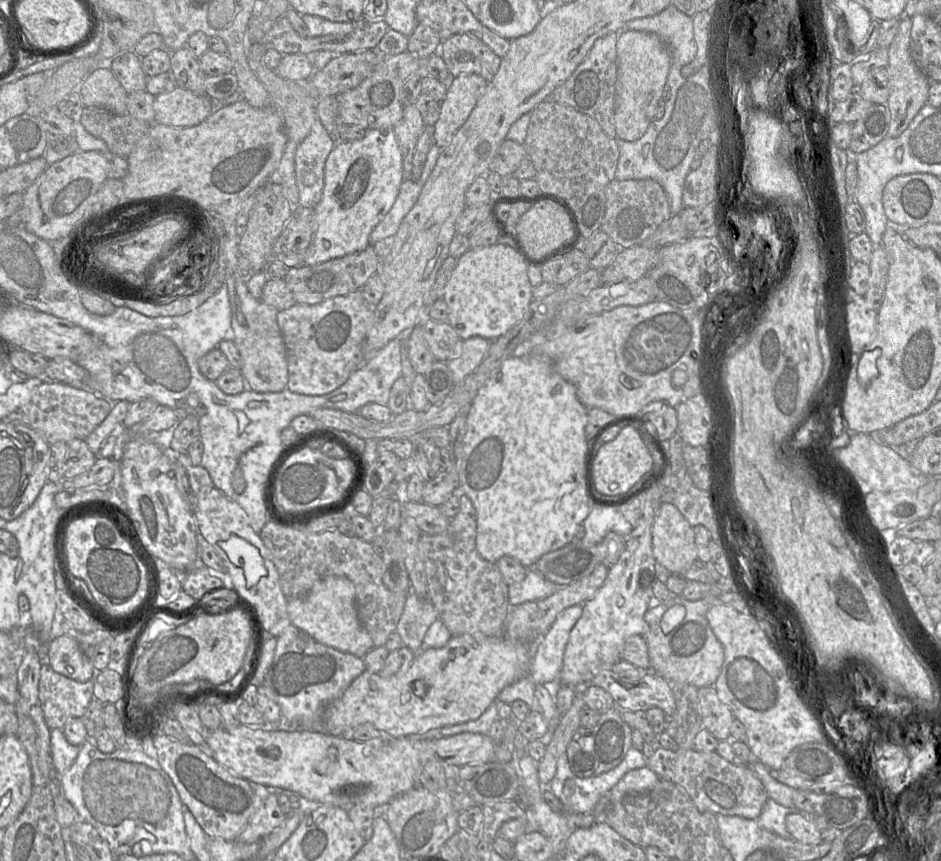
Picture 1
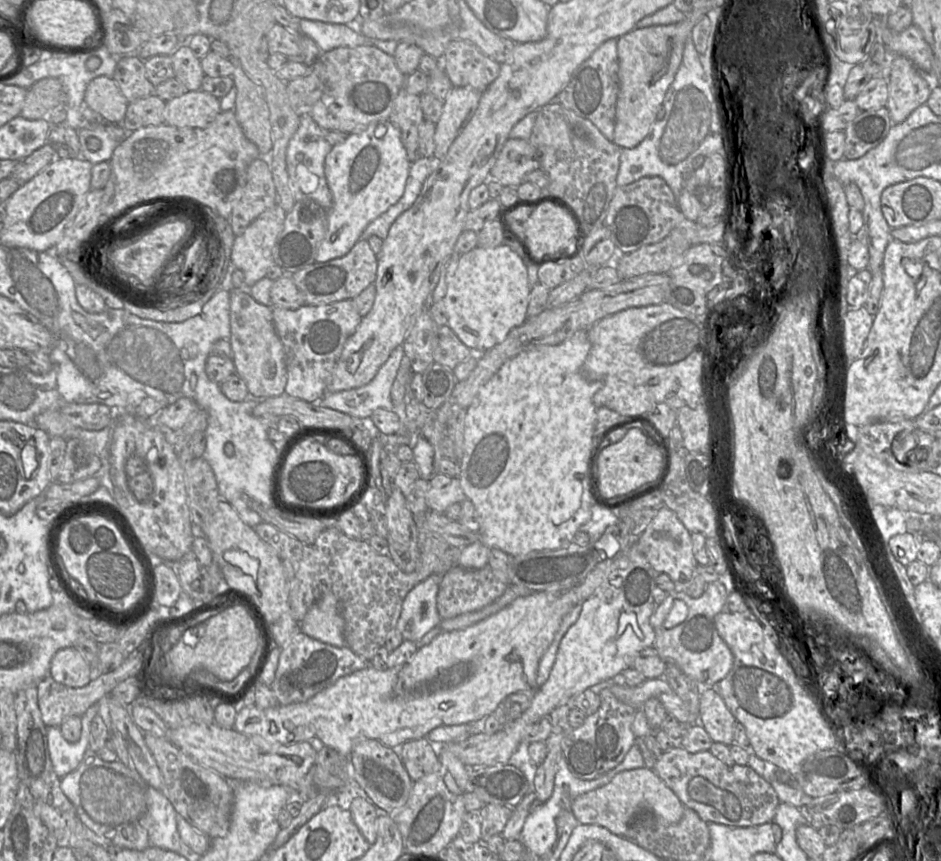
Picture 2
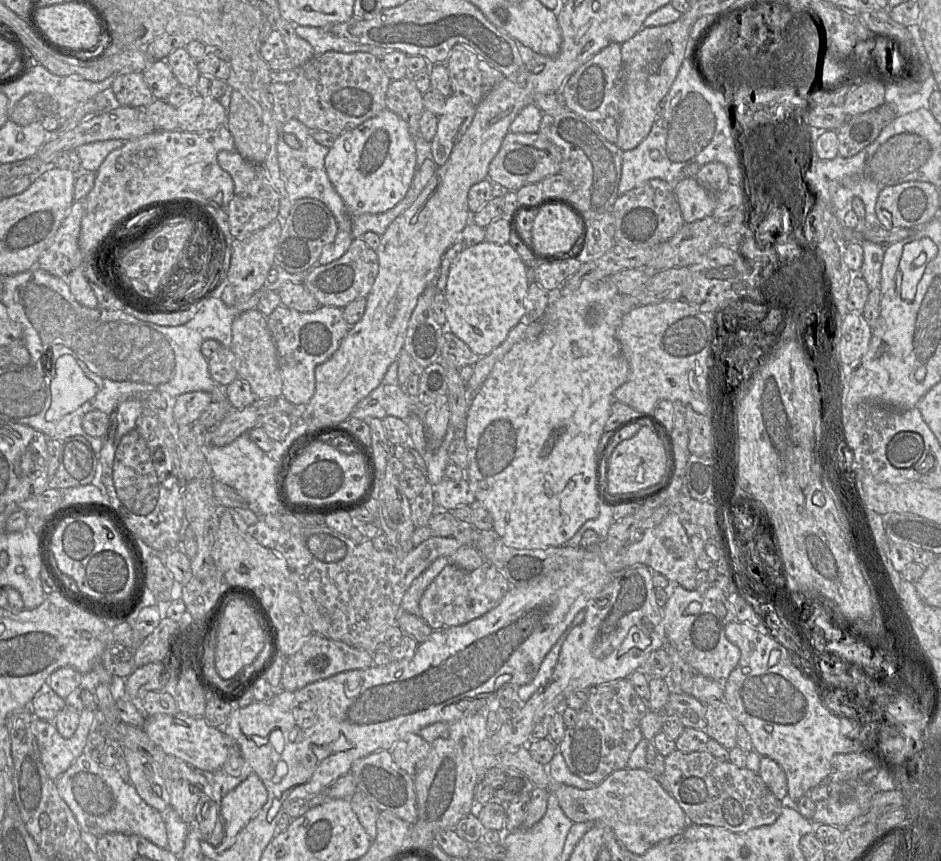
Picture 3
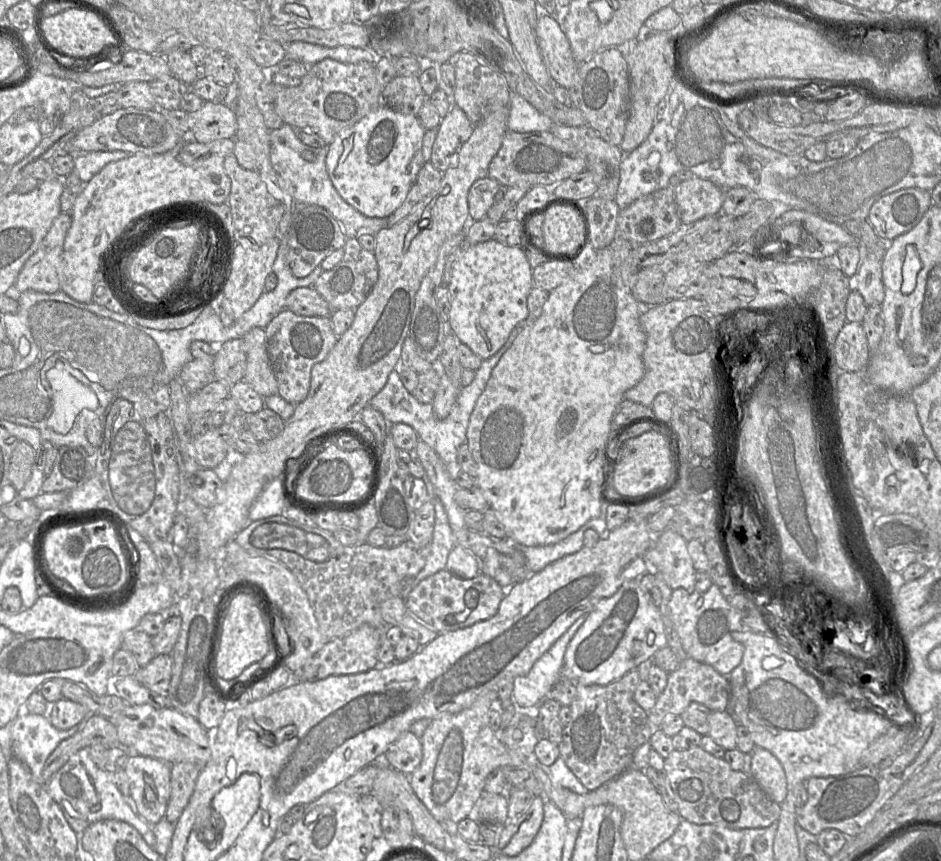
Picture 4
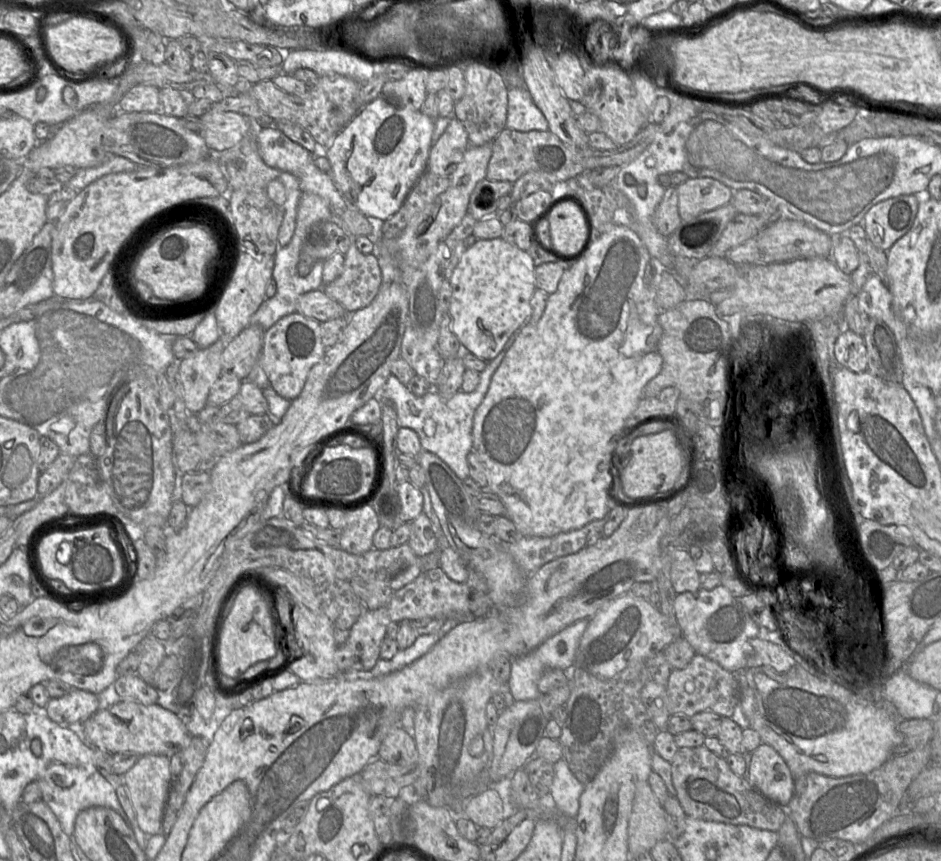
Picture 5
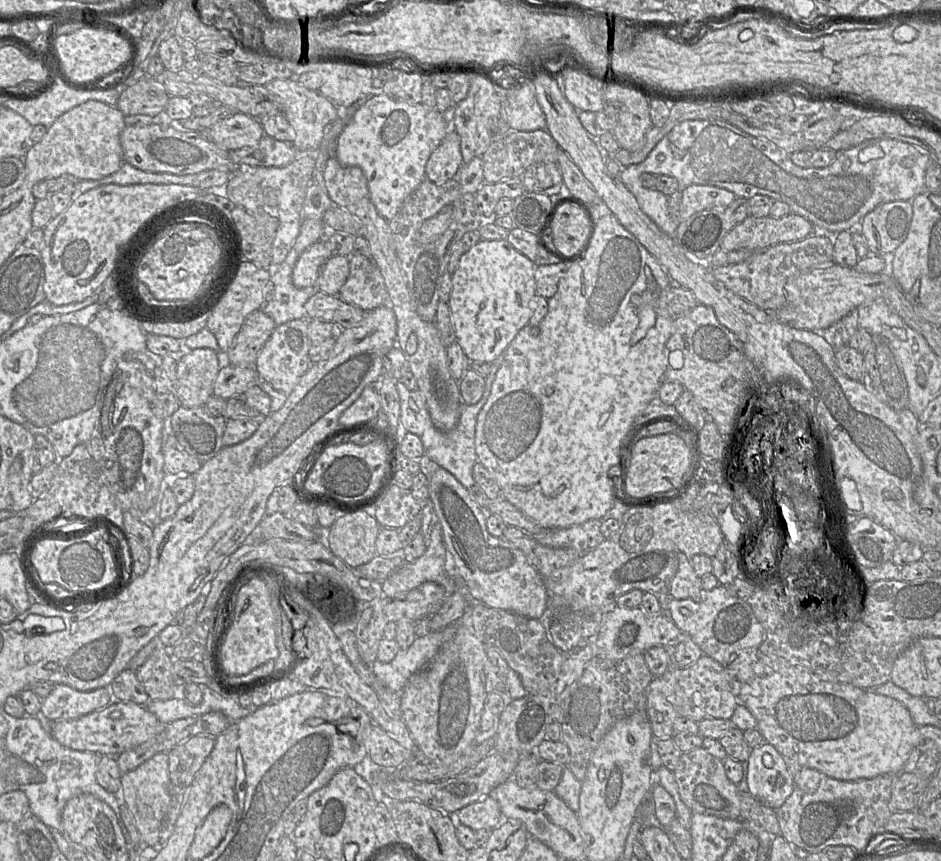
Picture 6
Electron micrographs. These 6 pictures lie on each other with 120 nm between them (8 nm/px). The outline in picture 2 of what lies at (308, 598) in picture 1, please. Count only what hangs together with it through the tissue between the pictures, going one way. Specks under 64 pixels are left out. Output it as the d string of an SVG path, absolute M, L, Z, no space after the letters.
M323 593L299 623L304 634L336 647L346 646L344 618L333 593Z

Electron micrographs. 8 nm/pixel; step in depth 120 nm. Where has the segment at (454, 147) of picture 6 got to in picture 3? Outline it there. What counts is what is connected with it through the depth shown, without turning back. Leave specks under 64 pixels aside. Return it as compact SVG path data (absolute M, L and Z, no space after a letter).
M452 93L446 97L444 111L438 116L436 134L431 142L432 159L440 167L446 163L476 113L467 96Z

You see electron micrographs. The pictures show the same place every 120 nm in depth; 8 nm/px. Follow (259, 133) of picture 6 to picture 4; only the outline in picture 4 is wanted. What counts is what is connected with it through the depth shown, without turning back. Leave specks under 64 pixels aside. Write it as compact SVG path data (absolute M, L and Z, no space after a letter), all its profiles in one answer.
M205 101L195 112L188 113L191 139L198 143L233 138L237 131L237 119L232 108L223 103Z

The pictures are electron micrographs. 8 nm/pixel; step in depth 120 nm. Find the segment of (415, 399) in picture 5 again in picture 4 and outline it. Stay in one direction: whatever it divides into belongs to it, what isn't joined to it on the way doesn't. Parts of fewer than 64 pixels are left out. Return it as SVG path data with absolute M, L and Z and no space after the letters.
M523 322L518 323L505 344L493 356L482 360L480 367L475 371L473 381L468 386L459 389L455 404L445 419L439 420L435 417L432 403L422 404L406 390L396 369L389 374L386 385L370 400L369 406L381 412L390 425L404 423L411 426L418 438L436 452L445 464L450 477L455 480L462 471L457 461L457 451L459 446L466 442L467 427L476 401L483 392L493 368L523 329Z

